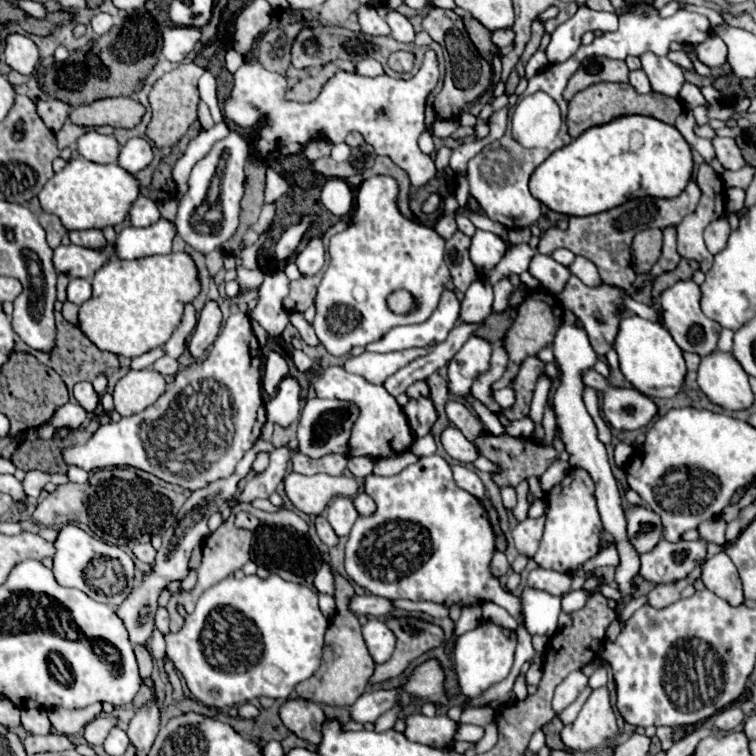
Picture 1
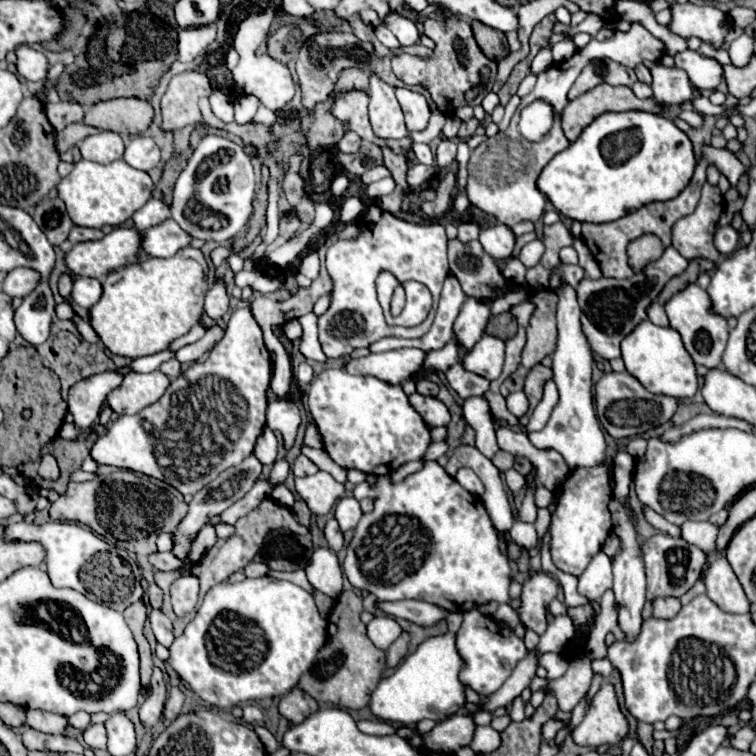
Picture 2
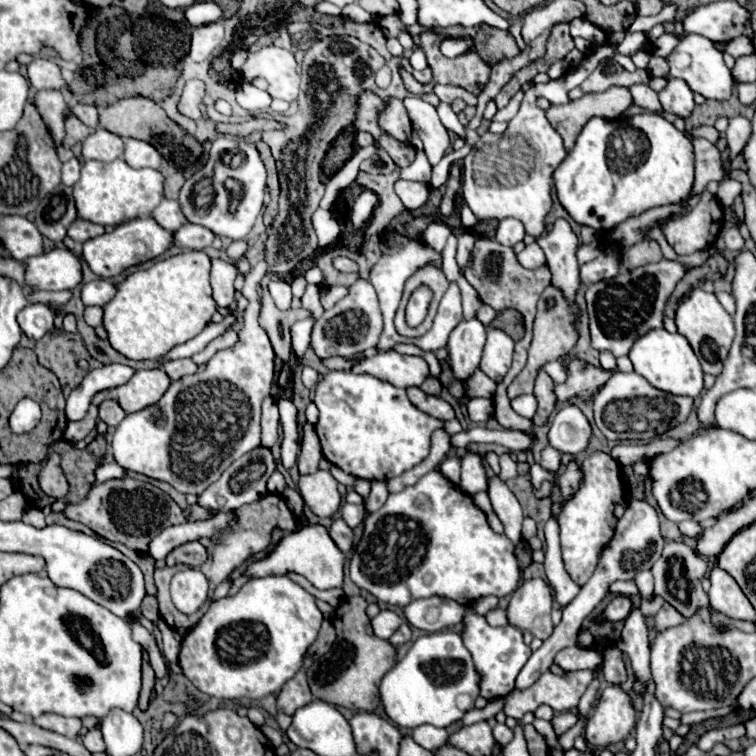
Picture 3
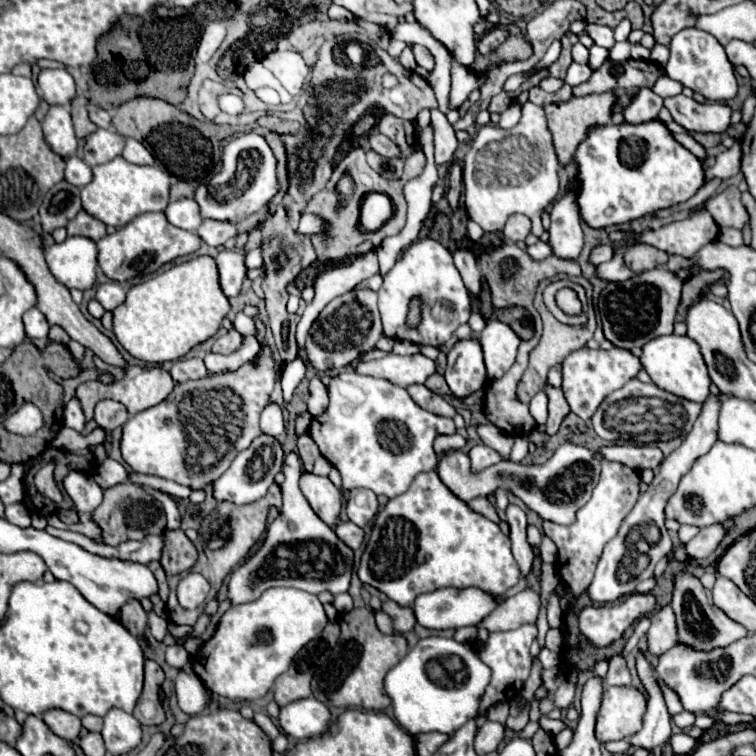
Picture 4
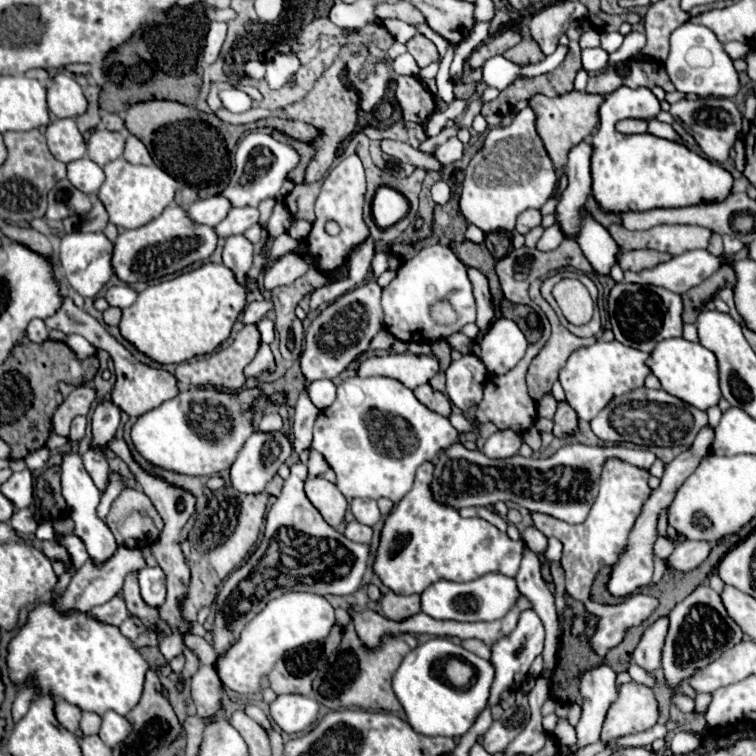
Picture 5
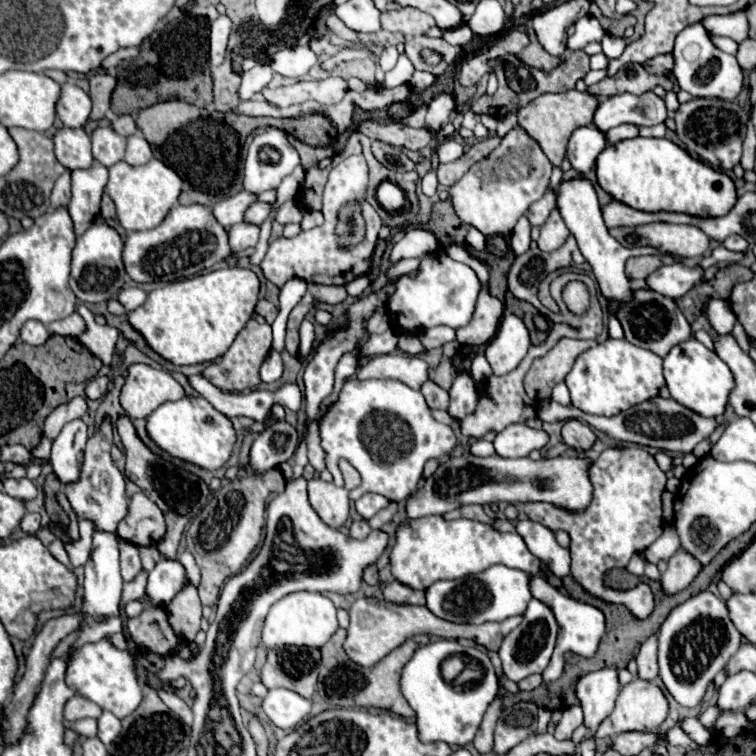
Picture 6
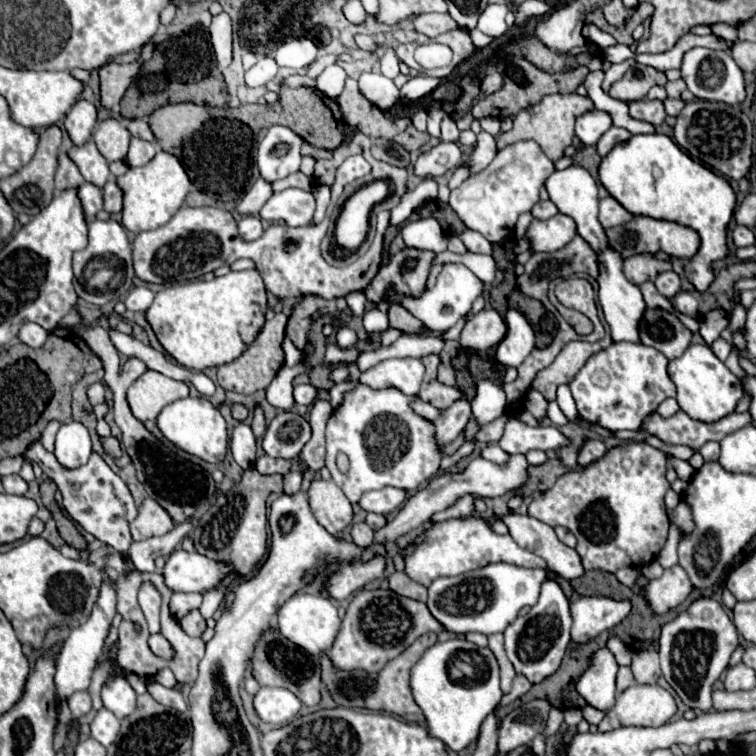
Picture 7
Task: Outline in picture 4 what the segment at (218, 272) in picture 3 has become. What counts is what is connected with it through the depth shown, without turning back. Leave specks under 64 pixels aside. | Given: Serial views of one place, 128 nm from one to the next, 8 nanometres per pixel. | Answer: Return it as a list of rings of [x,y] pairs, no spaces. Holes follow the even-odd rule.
[[[220,250],[216,256],[216,264],[220,270],[220,286],[228,298],[236,296],[242,288],[242,282],[246,278],[246,262],[242,250]]]

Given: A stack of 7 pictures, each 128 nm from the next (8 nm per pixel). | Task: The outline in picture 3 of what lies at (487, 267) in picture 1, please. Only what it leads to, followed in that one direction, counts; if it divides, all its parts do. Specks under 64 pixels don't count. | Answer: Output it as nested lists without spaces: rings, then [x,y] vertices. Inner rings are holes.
[[[506,218],[498,224],[498,230],[496,230],[496,240],[504,246],[514,246],[518,242],[522,242],[526,230],[524,230],[524,224],[516,218]]]

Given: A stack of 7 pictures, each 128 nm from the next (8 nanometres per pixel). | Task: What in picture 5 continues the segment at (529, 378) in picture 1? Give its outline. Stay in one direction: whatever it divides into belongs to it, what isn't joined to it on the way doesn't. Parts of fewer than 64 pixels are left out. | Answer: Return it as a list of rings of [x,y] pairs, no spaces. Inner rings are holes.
[[[558,402],[558,410],[554,414],[554,436],[568,438],[578,432],[578,416],[576,412],[566,404]]]

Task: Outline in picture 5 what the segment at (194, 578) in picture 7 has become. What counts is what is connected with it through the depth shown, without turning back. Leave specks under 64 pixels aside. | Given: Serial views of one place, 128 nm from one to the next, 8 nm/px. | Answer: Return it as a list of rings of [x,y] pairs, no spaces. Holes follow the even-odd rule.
[[[160,566],[154,568],[142,568],[138,572],[140,582],[140,594],[144,596],[144,602],[150,608],[160,608],[166,600],[166,576]]]

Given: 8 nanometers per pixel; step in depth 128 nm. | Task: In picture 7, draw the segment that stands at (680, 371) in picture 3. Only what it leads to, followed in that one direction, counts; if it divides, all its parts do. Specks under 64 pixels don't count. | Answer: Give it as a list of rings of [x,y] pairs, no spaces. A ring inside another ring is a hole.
[[[690,344],[680,358],[670,360],[668,374],[678,388],[676,400],[680,408],[694,420],[704,420],[708,424],[712,420],[720,420],[732,414],[738,400],[744,396],[744,386],[740,384],[740,378],[734,376],[706,344]]]

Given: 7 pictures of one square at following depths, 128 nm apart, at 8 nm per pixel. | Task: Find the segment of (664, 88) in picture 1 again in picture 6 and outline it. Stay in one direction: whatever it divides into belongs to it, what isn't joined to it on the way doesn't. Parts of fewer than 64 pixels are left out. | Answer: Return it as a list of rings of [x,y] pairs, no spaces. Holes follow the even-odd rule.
[[[692,98],[686,104],[680,104],[676,110],[676,134],[684,142],[686,150],[698,156],[710,166],[730,172],[740,164],[742,142],[746,138],[748,112],[736,102],[726,102],[718,98]]]

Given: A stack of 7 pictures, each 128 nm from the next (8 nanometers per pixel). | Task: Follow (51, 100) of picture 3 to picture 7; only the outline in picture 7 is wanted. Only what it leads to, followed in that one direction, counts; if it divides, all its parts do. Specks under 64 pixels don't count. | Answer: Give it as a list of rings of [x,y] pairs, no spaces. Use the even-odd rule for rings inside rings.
[[[90,140],[84,146],[72,146],[72,150],[68,154],[80,168],[80,174],[84,176],[86,182],[90,182],[98,188],[104,188],[104,184],[110,178],[110,168],[108,168],[108,162],[104,160],[104,156],[100,156],[100,150],[96,148],[94,140]]]

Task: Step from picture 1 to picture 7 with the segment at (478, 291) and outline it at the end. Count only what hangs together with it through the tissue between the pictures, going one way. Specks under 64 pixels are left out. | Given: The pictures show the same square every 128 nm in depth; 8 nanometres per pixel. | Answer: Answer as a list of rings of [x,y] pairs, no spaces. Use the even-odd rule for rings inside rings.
[[[466,398],[454,402],[450,408],[440,412],[438,420],[434,420],[434,440],[440,452],[444,452],[444,448],[464,432],[470,416],[472,412]]]

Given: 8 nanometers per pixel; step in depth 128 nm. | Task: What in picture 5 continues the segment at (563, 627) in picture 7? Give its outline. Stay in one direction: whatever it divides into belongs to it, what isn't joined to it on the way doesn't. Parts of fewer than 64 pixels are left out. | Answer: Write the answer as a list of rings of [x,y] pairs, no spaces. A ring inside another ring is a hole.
[[[532,608],[524,610],[520,614],[520,620],[518,620],[518,626],[512,634],[500,638],[494,646],[492,646],[492,666],[496,668],[496,678],[494,678],[494,686],[492,686],[492,694],[490,694],[490,700],[488,700],[488,708],[492,704],[498,702],[500,694],[506,690],[506,688],[512,688],[512,690],[518,690],[520,684],[528,678],[528,670],[532,666],[532,662],[536,660],[536,656],[540,656],[544,650],[544,624],[540,620],[540,616],[536,616],[536,612]]]

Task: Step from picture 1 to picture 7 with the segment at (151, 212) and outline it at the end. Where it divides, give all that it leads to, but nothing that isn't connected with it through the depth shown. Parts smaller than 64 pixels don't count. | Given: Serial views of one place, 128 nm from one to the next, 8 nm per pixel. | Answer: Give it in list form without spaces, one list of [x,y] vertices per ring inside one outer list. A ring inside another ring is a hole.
[[[258,180],[250,190],[248,190],[248,194],[242,198],[242,202],[236,206],[236,212],[240,212],[240,214],[258,214],[260,212],[260,208],[270,200],[270,196],[274,194],[274,190],[272,190],[272,182],[268,182],[268,180]]]

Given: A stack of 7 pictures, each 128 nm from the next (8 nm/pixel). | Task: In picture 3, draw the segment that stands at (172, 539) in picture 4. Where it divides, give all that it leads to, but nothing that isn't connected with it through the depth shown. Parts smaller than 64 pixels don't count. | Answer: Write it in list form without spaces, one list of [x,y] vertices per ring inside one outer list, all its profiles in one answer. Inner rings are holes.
[[[188,542],[174,548],[166,556],[166,564],[204,564],[206,558],[206,548],[200,542]]]

